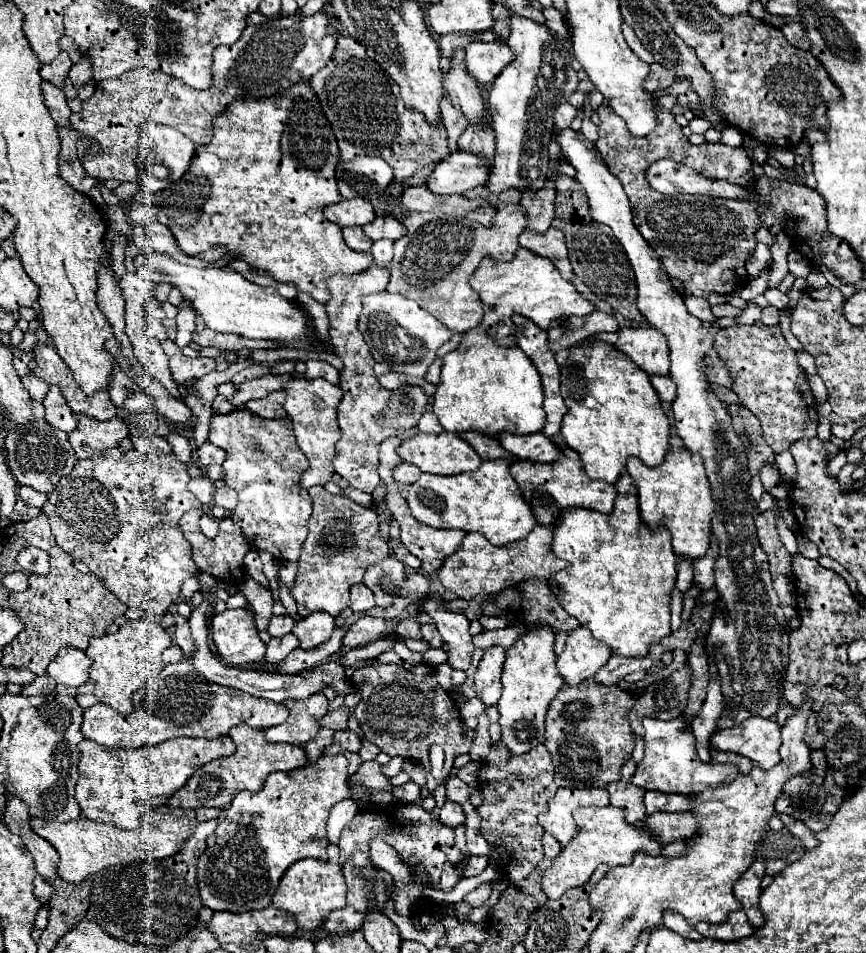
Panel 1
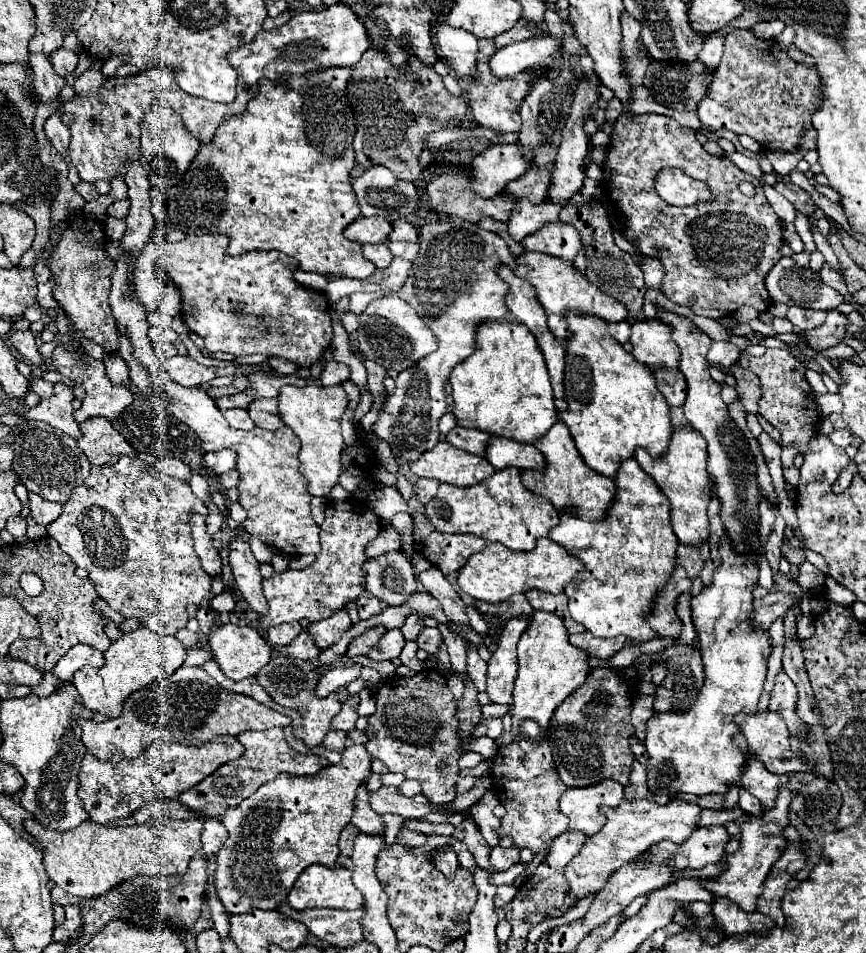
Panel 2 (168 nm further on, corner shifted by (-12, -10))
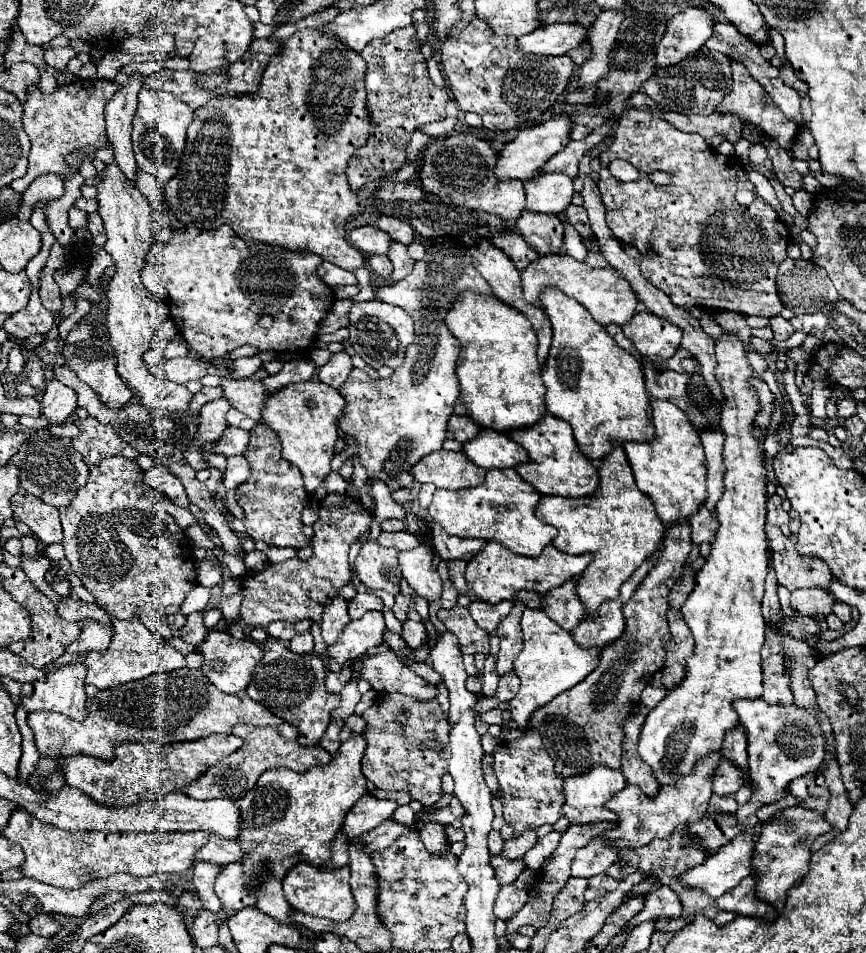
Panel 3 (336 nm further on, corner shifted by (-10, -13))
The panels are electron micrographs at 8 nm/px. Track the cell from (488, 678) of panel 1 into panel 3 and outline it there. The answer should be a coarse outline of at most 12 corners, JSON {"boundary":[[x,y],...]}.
{"boundary":[[516,600],[500,622],[498,674],[512,670],[522,650],[520,618],[526,604]]}

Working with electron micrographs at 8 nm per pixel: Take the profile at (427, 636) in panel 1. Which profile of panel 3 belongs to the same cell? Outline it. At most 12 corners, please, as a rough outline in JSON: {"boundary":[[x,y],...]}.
{"boundary":[[402,622],[406,644],[420,648],[426,640],[422,622]]}

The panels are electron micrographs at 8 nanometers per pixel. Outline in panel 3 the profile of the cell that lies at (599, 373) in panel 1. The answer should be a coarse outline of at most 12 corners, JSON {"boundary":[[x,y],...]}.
{"boundary":[[540,294],[546,408],[586,458],[654,436],[640,362],[578,300]]}

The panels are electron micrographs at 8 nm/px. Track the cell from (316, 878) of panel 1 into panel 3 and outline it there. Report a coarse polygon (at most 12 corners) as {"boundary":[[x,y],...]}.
{"boundary":[[298,862],[282,892],[304,914],[344,922],[354,914],[348,866]]}

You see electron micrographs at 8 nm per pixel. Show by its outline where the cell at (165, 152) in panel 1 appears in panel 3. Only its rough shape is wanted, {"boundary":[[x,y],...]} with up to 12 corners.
{"boundary":[[142,88],[132,118],[136,162],[156,180],[178,170],[192,108]]}

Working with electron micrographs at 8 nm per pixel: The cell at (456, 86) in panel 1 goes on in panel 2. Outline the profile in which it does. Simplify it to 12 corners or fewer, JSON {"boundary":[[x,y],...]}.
{"boundary":[[442,7],[438,47],[446,65],[472,79],[476,75],[478,39],[452,29]]}

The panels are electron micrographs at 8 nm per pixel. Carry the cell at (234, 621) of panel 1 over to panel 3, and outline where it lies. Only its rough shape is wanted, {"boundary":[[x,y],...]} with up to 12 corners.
{"boundary":[[210,630],[202,674],[228,694],[250,684],[262,650]]}

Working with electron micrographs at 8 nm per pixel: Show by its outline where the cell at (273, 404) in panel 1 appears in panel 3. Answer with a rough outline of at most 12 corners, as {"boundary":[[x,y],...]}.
{"boundary":[[224,378],[220,388],[232,408],[262,422],[268,392],[260,380]]}

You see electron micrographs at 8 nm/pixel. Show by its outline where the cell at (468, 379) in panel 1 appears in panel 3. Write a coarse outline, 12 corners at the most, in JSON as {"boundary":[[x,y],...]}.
{"boundary":[[466,290],[444,322],[460,400],[506,434],[546,416],[530,320]]}

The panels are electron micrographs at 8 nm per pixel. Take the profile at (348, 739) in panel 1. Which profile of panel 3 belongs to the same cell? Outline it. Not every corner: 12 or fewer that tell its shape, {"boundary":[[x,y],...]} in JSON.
{"boundary":[[358,714],[344,722],[340,740],[350,738],[354,732],[364,732],[364,720]]}

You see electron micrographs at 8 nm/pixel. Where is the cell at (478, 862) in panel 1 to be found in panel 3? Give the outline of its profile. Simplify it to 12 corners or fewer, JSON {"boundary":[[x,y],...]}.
{"boundary":[[536,830],[504,842],[502,856],[518,860],[536,844]]}

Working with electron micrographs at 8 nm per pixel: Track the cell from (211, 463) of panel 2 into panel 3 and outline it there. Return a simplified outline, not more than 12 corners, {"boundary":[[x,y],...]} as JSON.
{"boundary":[[226,426],[214,452],[226,458],[244,454],[250,434]]}

